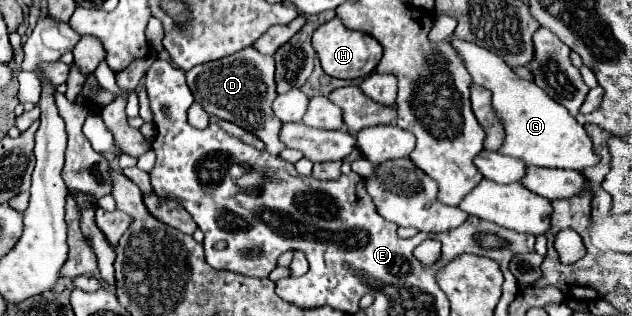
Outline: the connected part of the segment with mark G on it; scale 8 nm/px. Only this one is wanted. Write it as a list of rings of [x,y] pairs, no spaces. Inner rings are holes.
[[[449,36],[459,58],[465,62],[467,72],[471,74],[475,84],[491,90],[493,108],[499,114],[505,128],[505,142],[499,148],[501,154],[521,158],[527,166],[545,166],[545,168],[571,168],[583,170],[595,166],[599,156],[593,150],[593,140],[587,136],[585,128],[555,100],[551,100],[541,88],[533,82],[519,78],[503,58],[495,56],[487,48],[471,44],[467,40],[459,40],[457,36]]]

